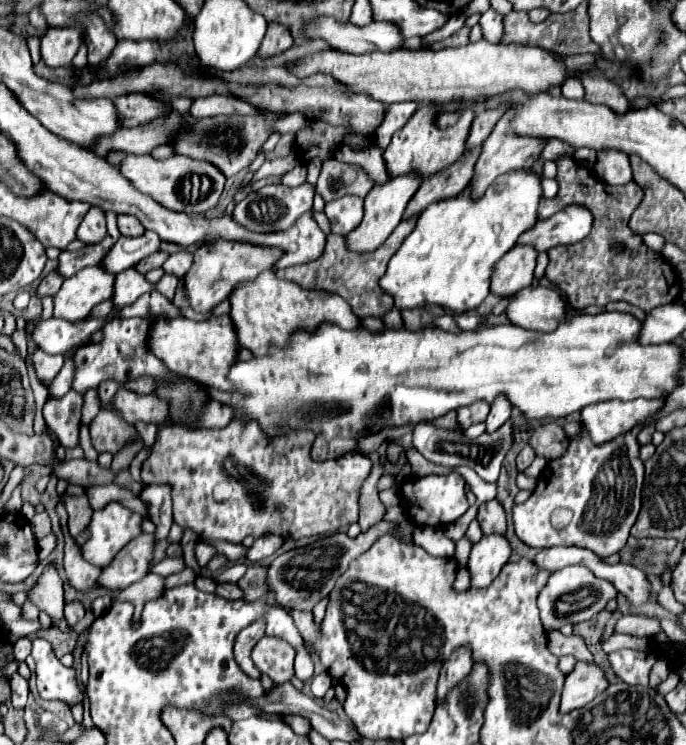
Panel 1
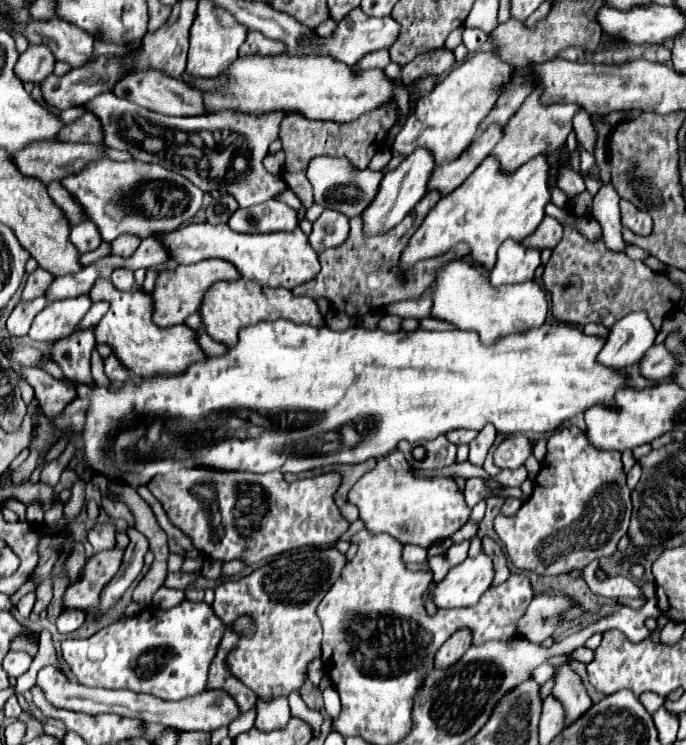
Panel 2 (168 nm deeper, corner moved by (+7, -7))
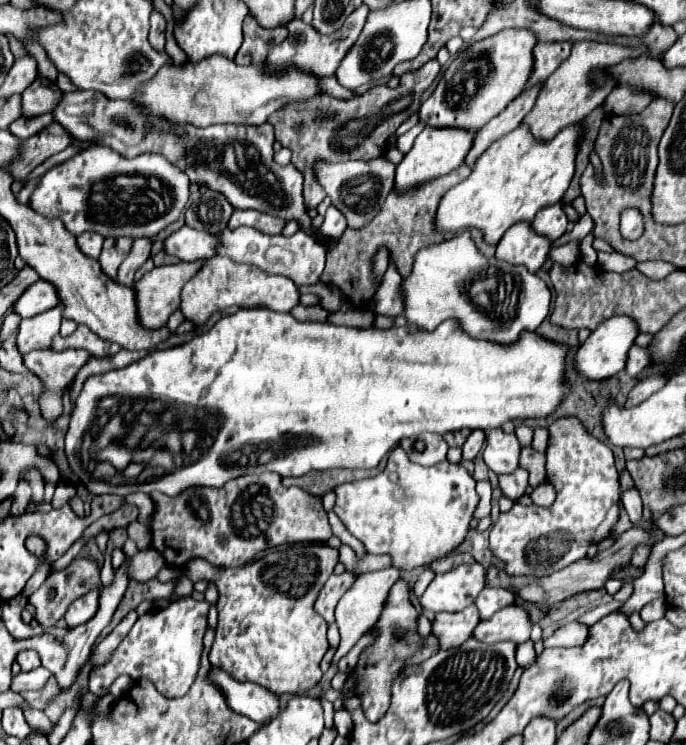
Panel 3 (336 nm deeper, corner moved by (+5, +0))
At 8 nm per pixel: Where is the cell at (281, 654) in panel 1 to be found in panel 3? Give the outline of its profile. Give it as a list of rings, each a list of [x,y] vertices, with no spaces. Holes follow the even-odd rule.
[[[294,544],[286,550],[274,550],[242,568],[212,568],[212,564],[206,564],[204,560],[186,564],[186,568],[182,570],[192,582],[214,582],[220,594],[218,628],[210,650],[210,664],[224,668],[236,680],[260,684],[276,696],[300,694],[314,688],[322,678],[320,660],[328,650],[328,624],[314,612],[314,600],[336,564],[338,550],[326,544]]]

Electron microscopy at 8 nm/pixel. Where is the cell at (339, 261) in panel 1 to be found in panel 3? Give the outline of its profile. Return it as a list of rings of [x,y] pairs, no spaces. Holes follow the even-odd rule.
[[[462,164],[460,168],[456,168],[454,172],[428,180],[426,184],[420,184],[416,188],[412,188],[410,192],[390,192],[390,196],[386,198],[382,212],[378,212],[378,216],[362,230],[352,230],[348,228],[340,242],[328,252],[328,266],[322,274],[322,282],[328,284],[336,284],[338,288],[342,288],[342,294],[348,302],[352,302],[354,306],[366,306],[376,288],[378,288],[378,280],[374,278],[372,272],[372,256],[376,254],[378,246],[386,246],[390,250],[390,254],[394,256],[394,262],[398,266],[398,272],[402,276],[410,274],[410,264],[414,260],[414,254],[420,248],[426,248],[430,244],[438,244],[442,240],[448,238],[446,232],[438,232],[436,230],[436,210],[440,204],[440,198],[458,182],[466,180],[470,176],[472,168],[468,164]]]

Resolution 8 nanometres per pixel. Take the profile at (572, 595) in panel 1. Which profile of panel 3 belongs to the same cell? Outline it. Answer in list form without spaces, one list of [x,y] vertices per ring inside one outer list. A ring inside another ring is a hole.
[[[512,604],[498,610],[492,618],[480,620],[472,636],[484,644],[496,644],[502,640],[520,644],[530,640],[530,618],[522,608]]]

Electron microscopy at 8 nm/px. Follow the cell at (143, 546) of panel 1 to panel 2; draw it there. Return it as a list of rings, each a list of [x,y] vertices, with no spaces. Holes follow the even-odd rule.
[[[120,547],[90,557],[84,567],[86,575],[82,575],[78,583],[68,585],[62,607],[76,607],[84,611],[92,611],[94,607],[98,607],[102,589],[110,583],[110,579],[120,569],[122,557],[124,557],[124,549]]]

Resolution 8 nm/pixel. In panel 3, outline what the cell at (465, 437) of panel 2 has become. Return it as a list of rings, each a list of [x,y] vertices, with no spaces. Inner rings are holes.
[[[458,430],[458,432],[448,432],[444,434],[444,440],[448,442],[448,446],[462,446],[466,442],[466,436],[470,434],[470,430]]]

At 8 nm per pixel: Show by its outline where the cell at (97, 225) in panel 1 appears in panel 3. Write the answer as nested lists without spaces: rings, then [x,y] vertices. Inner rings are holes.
[[[82,234],[82,236],[78,236],[78,248],[80,248],[80,252],[82,254],[86,254],[86,256],[90,256],[90,258],[98,258],[100,256],[100,248],[102,248],[102,242],[104,242],[104,238],[102,236],[98,236],[98,234]]]

